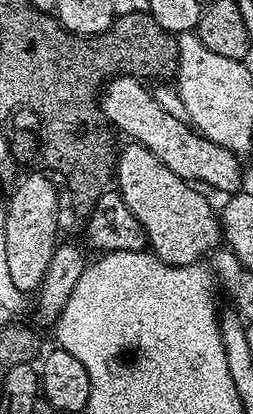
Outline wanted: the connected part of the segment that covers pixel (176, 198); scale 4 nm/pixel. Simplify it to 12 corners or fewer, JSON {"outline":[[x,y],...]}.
{"outline":[[121,147],[115,183],[162,262],[222,240],[205,193],[150,150]]}

